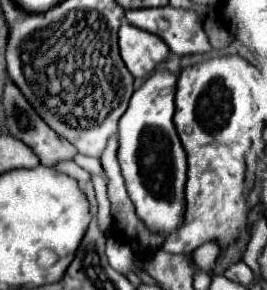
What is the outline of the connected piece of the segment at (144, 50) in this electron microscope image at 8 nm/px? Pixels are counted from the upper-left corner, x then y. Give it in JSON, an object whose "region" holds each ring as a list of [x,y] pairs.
{"region":[[[127,21],[119,29],[119,49],[133,77],[149,77],[157,65],[171,57],[171,49],[161,37],[127,25]]]}

